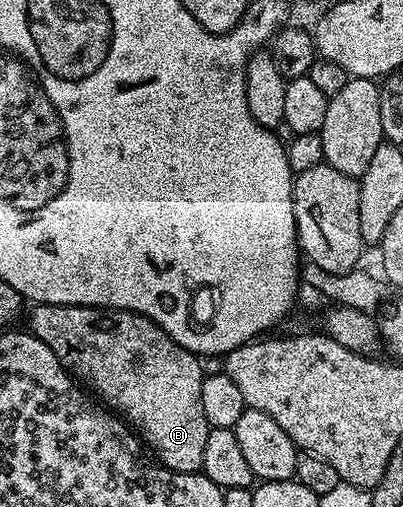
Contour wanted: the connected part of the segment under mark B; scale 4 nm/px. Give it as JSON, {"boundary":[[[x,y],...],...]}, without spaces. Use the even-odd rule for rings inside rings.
{"boundary":[[[34,304],[31,309],[28,331],[36,338],[40,338],[40,342],[44,342],[44,346],[48,346],[48,350],[52,350],[52,354],[56,354],[60,366],[64,366],[83,389],[89,390],[107,409],[113,410],[123,421],[128,422],[129,427],[137,433],[143,445],[156,457],[157,463],[161,464],[163,468],[171,468],[174,472],[202,471],[204,442],[208,442],[208,434],[211,427],[210,423],[204,418],[204,406],[200,406],[200,386],[202,385],[204,369],[202,369],[203,361],[195,353],[189,352],[187,348],[177,344],[156,322],[152,322],[146,316],[141,316],[128,310],[120,310],[119,308],[85,308],[79,304]]]}

